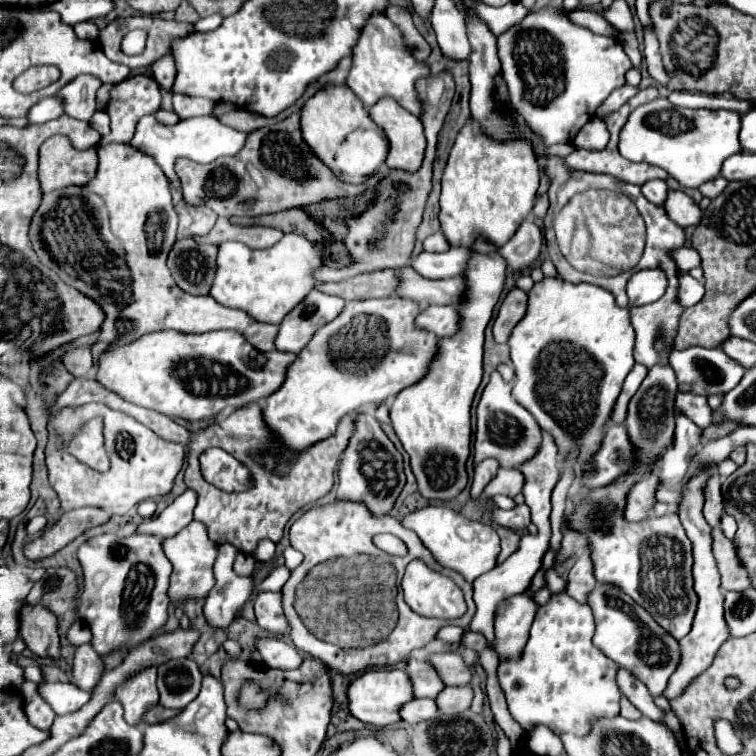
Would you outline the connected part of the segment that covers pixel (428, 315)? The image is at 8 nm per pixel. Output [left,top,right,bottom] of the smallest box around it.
[416,307,460,337]

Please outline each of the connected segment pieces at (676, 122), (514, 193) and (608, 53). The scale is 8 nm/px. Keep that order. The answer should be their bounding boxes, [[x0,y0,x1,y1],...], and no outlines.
[[620,99,740,187],[440,119,540,247],[498,7,632,145]]

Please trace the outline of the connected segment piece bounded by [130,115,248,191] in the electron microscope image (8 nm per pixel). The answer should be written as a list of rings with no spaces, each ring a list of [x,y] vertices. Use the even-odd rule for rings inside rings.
[[[146,115],[140,119],[130,145],[134,145],[136,149],[142,149],[144,153],[150,153],[156,159],[156,163],[162,167],[166,177],[170,179],[172,189],[180,191],[180,181],[178,181],[176,171],[174,171],[174,163],[178,157],[186,157],[186,159],[192,159],[196,163],[212,163],[218,157],[234,157],[242,151],[246,137],[248,137],[248,133],[242,133],[234,127],[220,123],[214,115],[182,119],[174,127],[166,127],[166,125],[158,123],[154,115]]]

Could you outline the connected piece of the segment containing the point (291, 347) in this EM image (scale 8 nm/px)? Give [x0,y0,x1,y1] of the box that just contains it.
[276,291,346,353]

